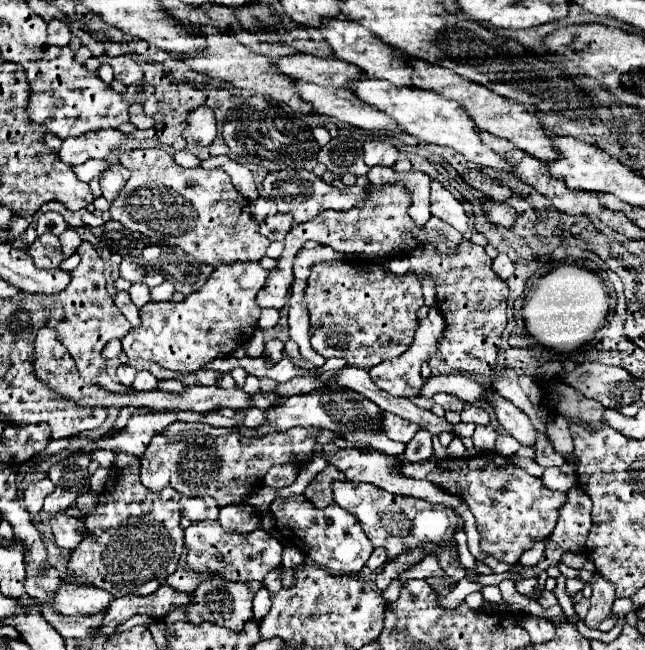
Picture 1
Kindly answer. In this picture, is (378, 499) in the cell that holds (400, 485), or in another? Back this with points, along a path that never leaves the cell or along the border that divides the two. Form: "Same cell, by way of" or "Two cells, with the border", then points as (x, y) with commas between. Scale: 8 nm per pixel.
Two cells, with the border (347, 481), (374, 484), (374, 486), (382, 487), (396, 496), (419, 498), (432, 504), (445, 506), (454, 511), (459, 519)

